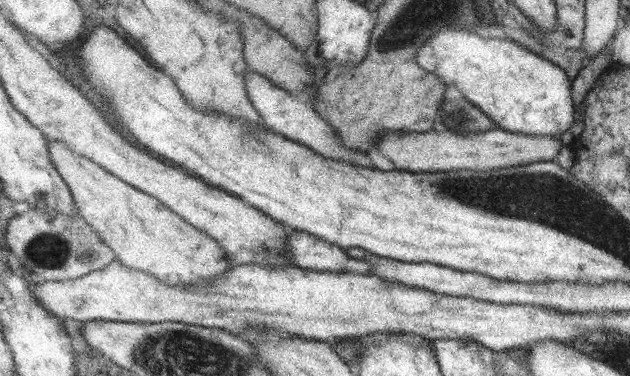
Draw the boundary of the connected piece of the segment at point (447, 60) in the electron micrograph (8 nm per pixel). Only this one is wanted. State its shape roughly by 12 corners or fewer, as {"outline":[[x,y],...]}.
{"outline":[[444,29],[420,67],[504,131],[577,132],[566,71],[498,32]]}

